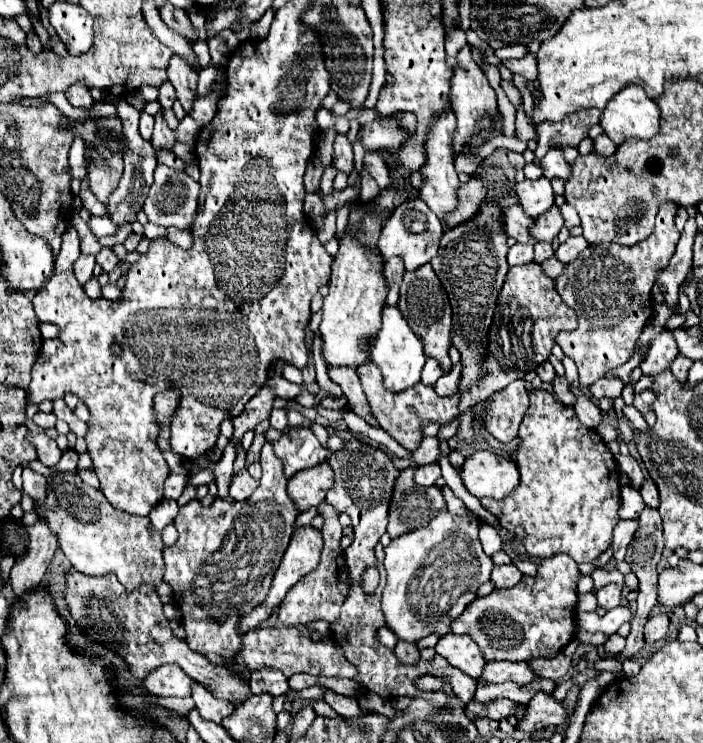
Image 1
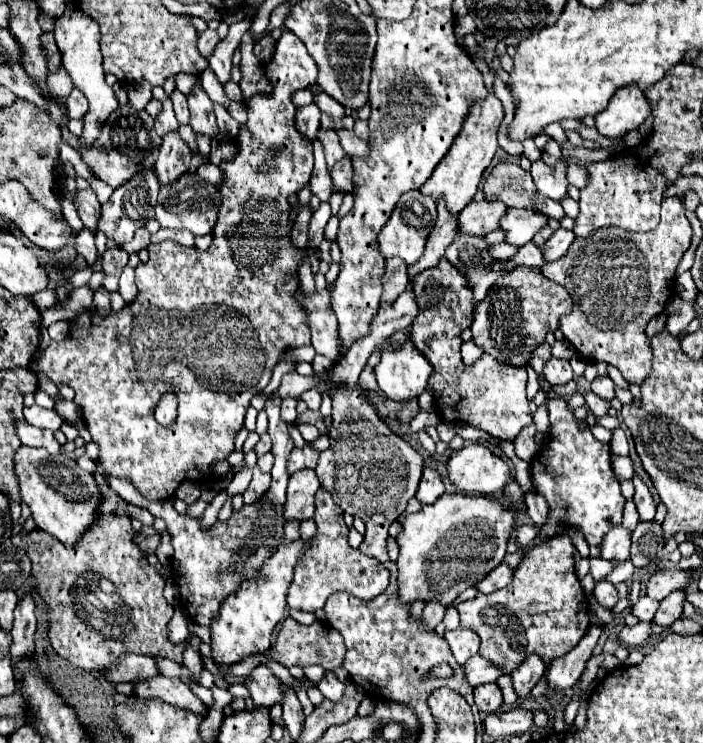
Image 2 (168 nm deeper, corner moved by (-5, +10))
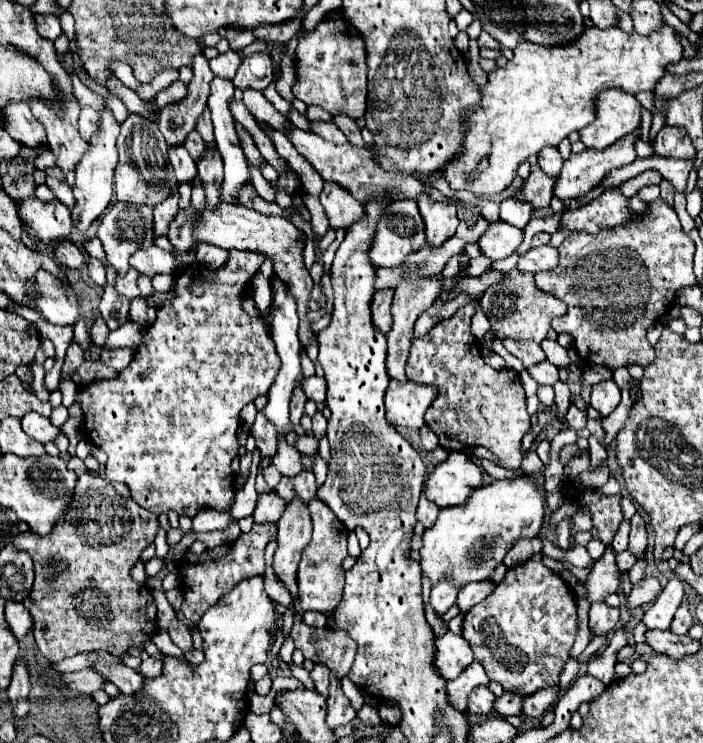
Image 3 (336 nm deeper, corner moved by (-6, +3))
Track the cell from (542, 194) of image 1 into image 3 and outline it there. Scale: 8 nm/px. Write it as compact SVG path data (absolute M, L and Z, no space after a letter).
M639 131L623 137L621 141L613 143L609 149L601 149L601 151L593 151L593 149L587 149L583 153L571 153L571 157L563 163L563 169L555 181L555 187L553 187L553 195L561 201L567 201L567 199L575 199L575 197L585 197L603 177L607 171L611 169L617 169L617 167L623 167L627 163L633 163L637 159L635 151L633 151L633 143L635 139L639 139Z

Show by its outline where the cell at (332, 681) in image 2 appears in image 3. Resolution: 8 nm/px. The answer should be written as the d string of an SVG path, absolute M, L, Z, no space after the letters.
M315 665L315 669L309 673L317 691L327 697L329 695L329 669L325 665Z

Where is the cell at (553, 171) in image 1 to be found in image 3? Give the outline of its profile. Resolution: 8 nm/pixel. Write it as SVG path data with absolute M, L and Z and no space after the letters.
M549 147L549 149L543 149L539 153L539 167L551 175L551 177L557 177L557 173L561 171L561 165L563 165L563 159L557 151L557 147Z

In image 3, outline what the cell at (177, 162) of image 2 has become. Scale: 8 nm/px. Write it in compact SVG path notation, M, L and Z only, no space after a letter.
M175 189L161 205L153 209L155 215L155 235L167 235L167 227L179 209L179 191Z

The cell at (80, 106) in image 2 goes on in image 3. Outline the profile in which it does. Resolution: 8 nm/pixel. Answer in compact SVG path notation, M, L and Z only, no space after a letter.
M83 107L81 109L81 117L79 117L79 133L85 141L89 141L89 137L97 131L99 127L99 115L95 109L91 107Z

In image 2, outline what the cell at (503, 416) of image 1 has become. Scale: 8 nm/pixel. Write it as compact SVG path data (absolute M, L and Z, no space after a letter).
M442 258L436 270L420 274L420 278L412 282L412 290L420 304L420 314L412 324L412 344L434 368L428 390L436 400L436 414L448 424L464 422L500 440L512 442L520 430L532 422L532 412L526 400L526 368L496 362L496 358L487 353L470 366L462 362L460 336L464 328L470 328L474 318L470 282Z

